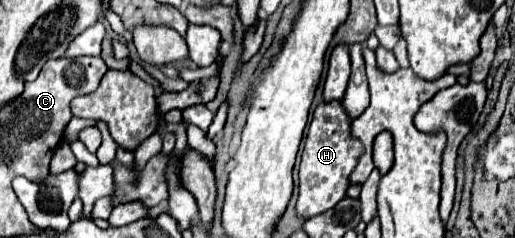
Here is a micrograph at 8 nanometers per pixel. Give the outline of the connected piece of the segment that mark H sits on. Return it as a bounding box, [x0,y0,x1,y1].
[298,101,362,219]

